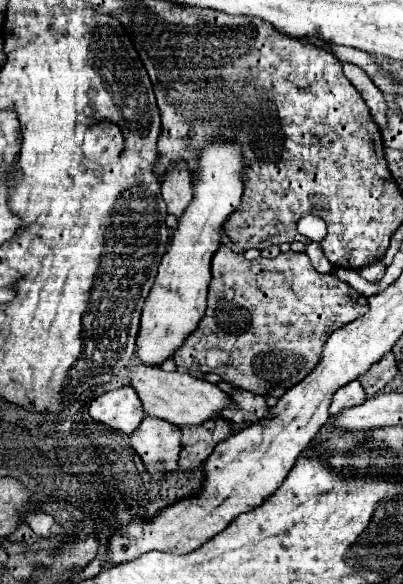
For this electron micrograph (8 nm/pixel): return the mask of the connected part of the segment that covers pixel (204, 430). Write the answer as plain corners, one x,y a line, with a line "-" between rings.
216,418
210,422
204,422
200,426
182,426
182,450
180,450
180,468
194,468
200,462
204,462
210,452
216,448
218,442
228,438
232,434
230,424
226,430
226,420

